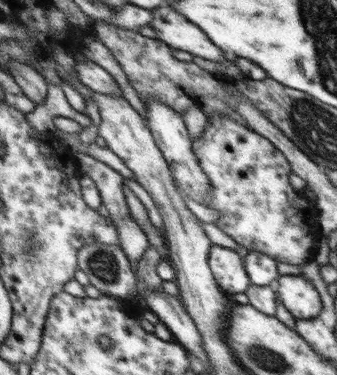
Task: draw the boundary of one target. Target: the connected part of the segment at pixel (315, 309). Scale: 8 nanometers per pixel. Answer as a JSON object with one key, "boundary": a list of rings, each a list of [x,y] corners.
{"boundary":[[[280,275],[272,286],[295,320],[311,320],[321,313],[319,292],[303,275]]]}

